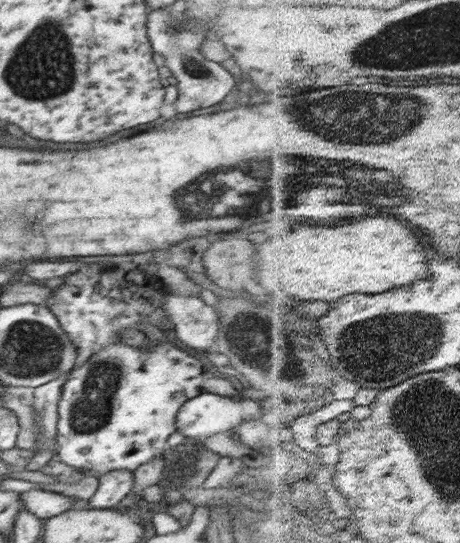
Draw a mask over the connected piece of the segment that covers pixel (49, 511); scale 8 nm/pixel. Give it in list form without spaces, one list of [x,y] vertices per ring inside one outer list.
[[[31,489],[30,491],[19,493],[19,496],[23,499],[26,509],[40,519],[51,518],[73,508],[71,497],[61,493],[43,489]]]

